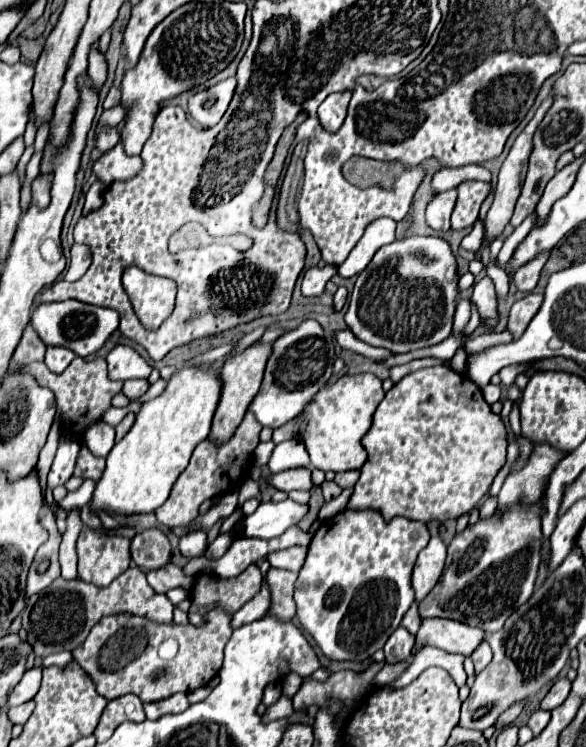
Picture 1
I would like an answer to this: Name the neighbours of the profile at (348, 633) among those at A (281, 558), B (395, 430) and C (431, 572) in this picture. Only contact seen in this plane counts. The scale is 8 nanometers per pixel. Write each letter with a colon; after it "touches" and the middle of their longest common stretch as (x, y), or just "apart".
A: touches (303, 561)
B: touches (384, 518)
C: touches (413, 567)

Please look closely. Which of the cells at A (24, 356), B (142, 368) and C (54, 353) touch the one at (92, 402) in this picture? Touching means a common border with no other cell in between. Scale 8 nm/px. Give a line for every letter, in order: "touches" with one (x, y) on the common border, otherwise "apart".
A: touches (32, 362)
B: touches (107, 373)
C: touches (56, 372)

